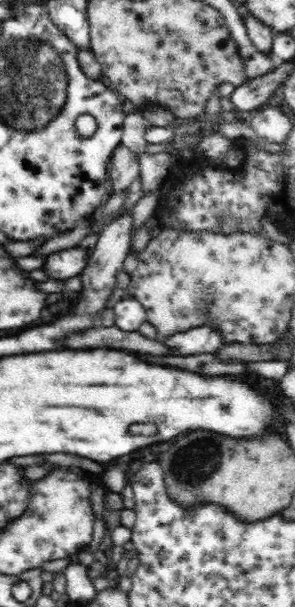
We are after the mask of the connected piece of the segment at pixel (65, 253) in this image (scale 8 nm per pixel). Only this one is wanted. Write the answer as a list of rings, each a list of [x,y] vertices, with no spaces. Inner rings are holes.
[[[74,247],[46,256],[40,269],[43,269],[49,278],[64,281],[79,276],[84,271],[86,263],[86,249]]]

